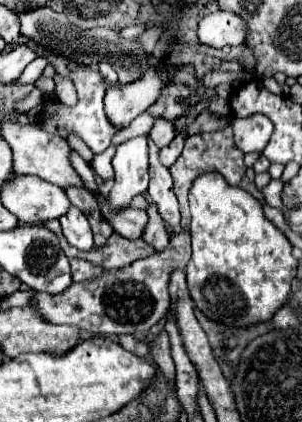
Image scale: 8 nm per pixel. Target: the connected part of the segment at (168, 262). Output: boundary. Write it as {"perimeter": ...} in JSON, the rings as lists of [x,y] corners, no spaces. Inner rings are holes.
{"perimeter":[[[182,230],[170,236],[170,246],[148,258],[136,260],[122,270],[106,270],[100,278],[90,282],[72,284],[64,294],[50,296],[46,292],[34,292],[30,304],[50,324],[76,326],[90,336],[120,336],[142,334],[158,324],[170,310],[168,280],[178,268],[186,268],[190,260],[190,232]]]}

